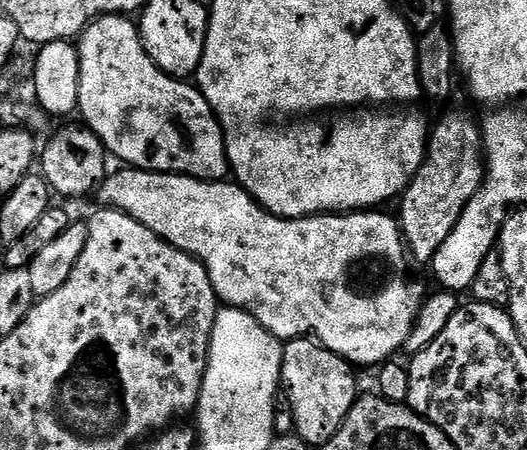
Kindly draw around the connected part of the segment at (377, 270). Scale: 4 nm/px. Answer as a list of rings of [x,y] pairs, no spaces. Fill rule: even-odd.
[[[129,166],[119,167],[119,172],[111,171],[107,175],[106,179],[102,182],[102,187],[97,189],[96,197],[98,196],[98,204],[102,206],[109,206],[111,208],[118,208],[122,212],[128,213],[132,218],[136,218],[138,222],[144,226],[148,226],[148,230],[152,230],[160,238],[164,238],[172,246],[176,246],[180,250],[184,250],[190,256],[195,256],[200,263],[208,270],[208,278],[212,282],[212,286],[216,290],[219,301],[223,305],[231,308],[239,308],[244,310],[248,314],[252,314],[252,318],[256,318],[256,322],[260,322],[260,326],[264,326],[264,330],[268,330],[275,338],[283,342],[289,342],[291,340],[301,340],[303,338],[313,338],[317,343],[323,344],[330,352],[335,352],[337,356],[343,356],[346,361],[352,366],[359,366],[358,364],[374,364],[373,366],[381,365],[383,362],[389,361],[393,352],[402,352],[406,346],[406,339],[408,334],[412,334],[412,326],[416,322],[416,318],[420,314],[422,309],[422,301],[424,299],[424,291],[422,292],[422,284],[418,280],[413,280],[410,277],[410,272],[406,269],[406,260],[408,261],[408,249],[406,247],[406,241],[402,238],[402,225],[397,219],[394,220],[386,213],[386,210],[359,210],[356,212],[344,212],[341,214],[323,214],[320,216],[305,216],[304,218],[296,218],[295,220],[289,220],[288,218],[280,218],[279,216],[272,215],[271,212],[267,212],[266,209],[260,207],[260,205],[248,195],[246,189],[237,182],[215,182],[213,180],[198,180],[195,176],[175,176],[173,172],[144,172],[140,168],[131,168]]]

